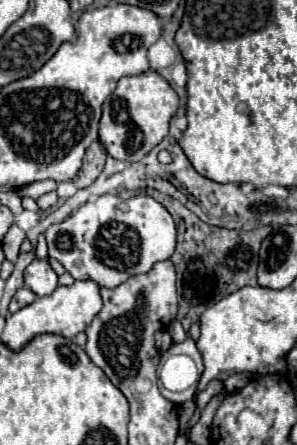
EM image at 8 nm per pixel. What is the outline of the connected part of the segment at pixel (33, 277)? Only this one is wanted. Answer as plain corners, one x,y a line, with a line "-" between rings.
40,234
38,236
38,244
36,244
36,258
24,270
24,282
26,282
26,286
36,296
52,294
56,290
56,286
58,286
58,276
50,268
50,264
44,260
46,256
48,256
48,252
46,252
46,240
44,240
44,234

